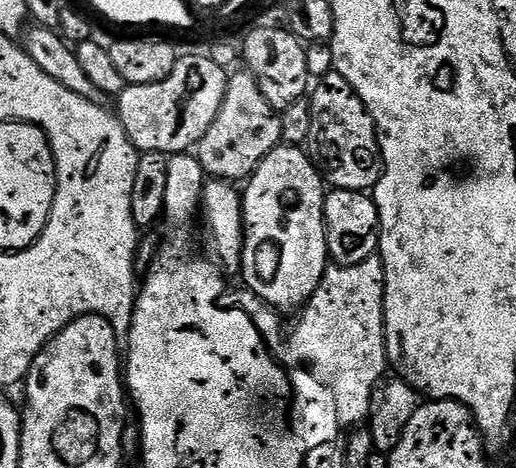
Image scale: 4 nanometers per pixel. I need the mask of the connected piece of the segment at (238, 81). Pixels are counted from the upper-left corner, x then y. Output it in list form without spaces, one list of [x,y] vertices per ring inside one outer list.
[[[240,72],[228,78],[219,115],[215,115],[215,123],[207,127],[207,135],[203,135],[195,147],[195,155],[206,178],[230,183],[244,182],[257,170],[259,163],[263,163],[267,154],[282,144],[278,110],[267,103],[252,73]]]

